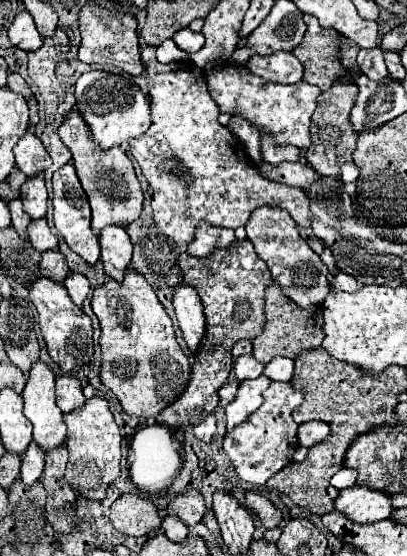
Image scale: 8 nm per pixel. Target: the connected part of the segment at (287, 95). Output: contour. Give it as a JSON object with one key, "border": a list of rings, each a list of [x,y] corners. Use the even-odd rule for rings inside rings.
{"border":[[[219,65],[207,73],[207,87],[221,113],[245,117],[259,133],[269,133],[277,145],[295,145],[307,149],[311,145],[311,115],[317,107],[321,89],[307,81],[293,85],[277,85],[255,77],[245,67]]]}

